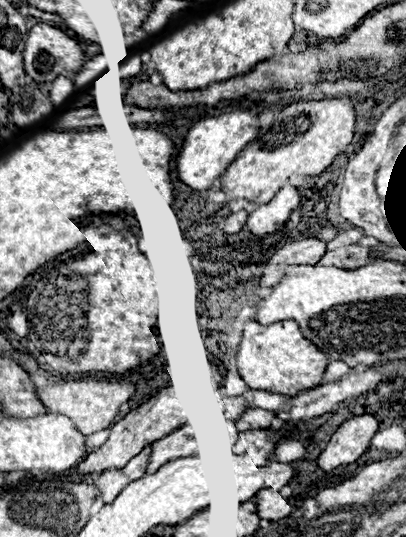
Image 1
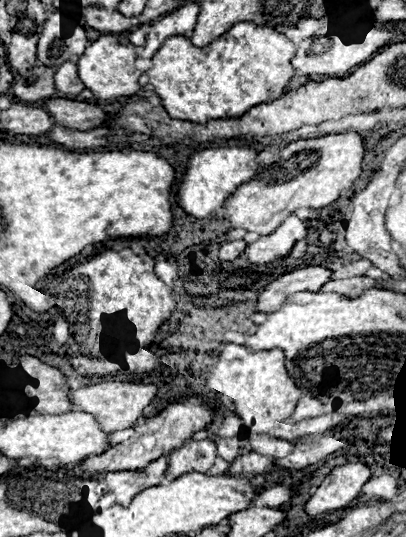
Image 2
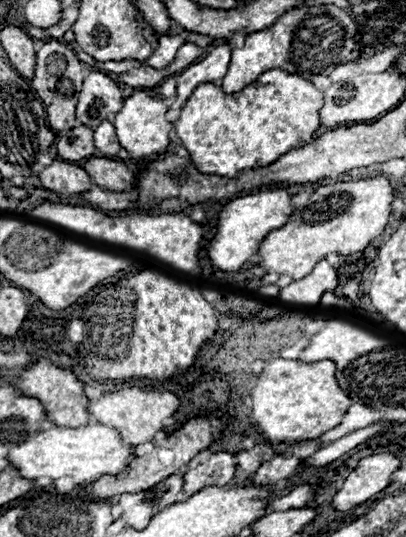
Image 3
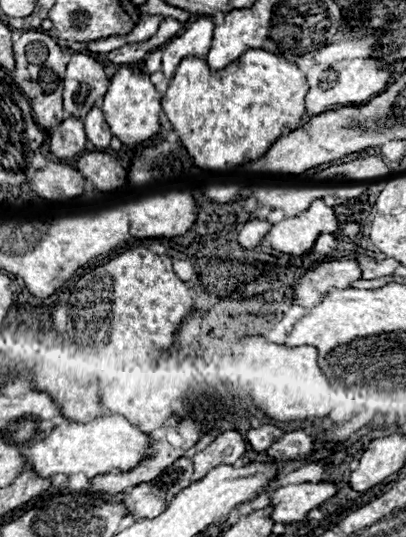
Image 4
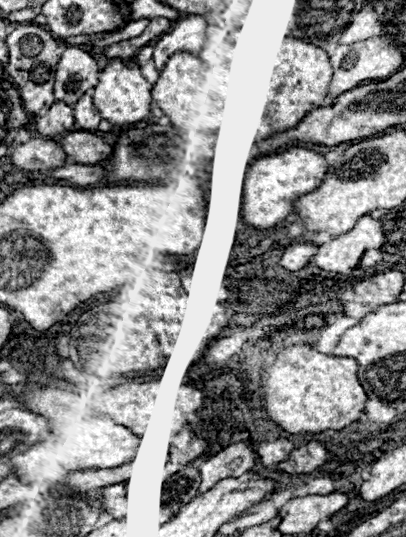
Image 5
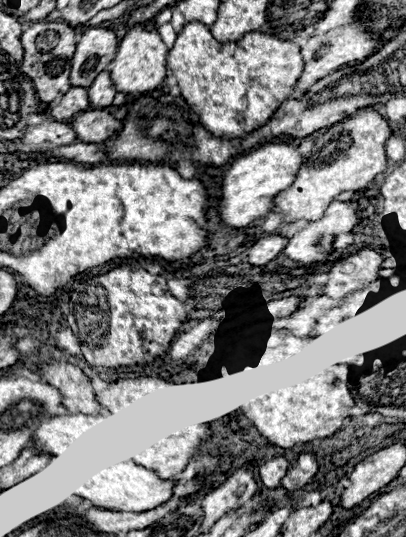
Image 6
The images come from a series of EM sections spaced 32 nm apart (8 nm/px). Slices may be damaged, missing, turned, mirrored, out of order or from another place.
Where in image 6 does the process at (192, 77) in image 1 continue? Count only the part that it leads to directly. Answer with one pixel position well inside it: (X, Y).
(229, 88)

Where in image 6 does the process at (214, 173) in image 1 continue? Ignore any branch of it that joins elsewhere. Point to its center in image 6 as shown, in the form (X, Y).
(254, 180)

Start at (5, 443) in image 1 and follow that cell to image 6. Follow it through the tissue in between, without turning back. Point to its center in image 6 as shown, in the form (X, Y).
(106, 483)

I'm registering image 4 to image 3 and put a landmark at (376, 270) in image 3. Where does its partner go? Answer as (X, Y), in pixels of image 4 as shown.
(374, 216)

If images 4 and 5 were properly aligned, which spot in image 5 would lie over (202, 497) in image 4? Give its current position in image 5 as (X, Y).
(209, 507)

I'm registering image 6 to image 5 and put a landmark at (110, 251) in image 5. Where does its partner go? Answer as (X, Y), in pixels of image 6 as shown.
(105, 228)

